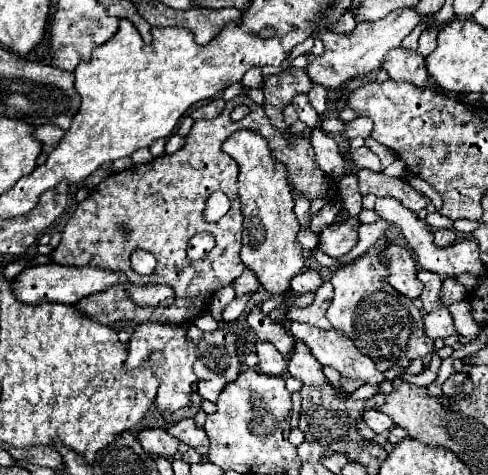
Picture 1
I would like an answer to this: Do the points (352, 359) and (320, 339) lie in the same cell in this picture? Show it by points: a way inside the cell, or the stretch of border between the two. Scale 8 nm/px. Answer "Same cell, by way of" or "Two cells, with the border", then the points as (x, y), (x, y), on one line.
Same cell, by way of (335, 354)

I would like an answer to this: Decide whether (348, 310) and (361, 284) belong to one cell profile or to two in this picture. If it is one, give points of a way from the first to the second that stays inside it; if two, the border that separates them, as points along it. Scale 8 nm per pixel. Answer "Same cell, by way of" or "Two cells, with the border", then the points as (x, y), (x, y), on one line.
Same cell, by way of (356, 297)

